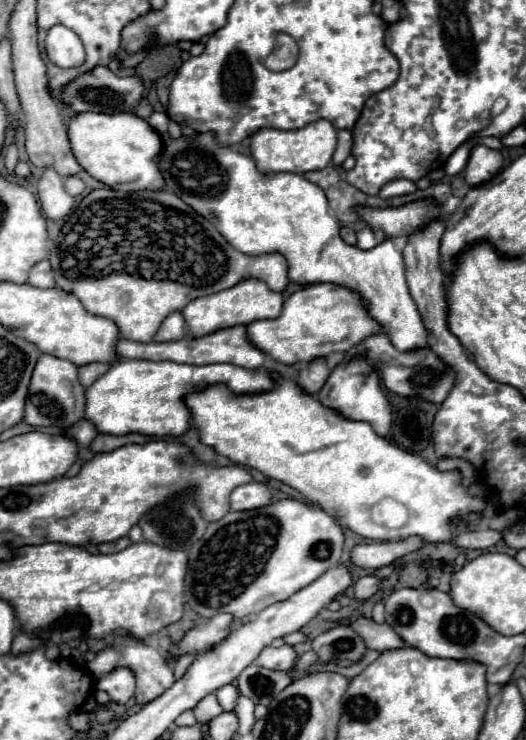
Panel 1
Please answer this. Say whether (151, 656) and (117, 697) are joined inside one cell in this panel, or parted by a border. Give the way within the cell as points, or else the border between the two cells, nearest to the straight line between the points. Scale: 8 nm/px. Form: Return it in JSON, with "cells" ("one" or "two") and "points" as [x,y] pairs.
{"cells":"two","points":[[95,680],[101,679],[104,675],[110,673],[115,666],[130,667],[136,676],[136,688],[133,699]]}

